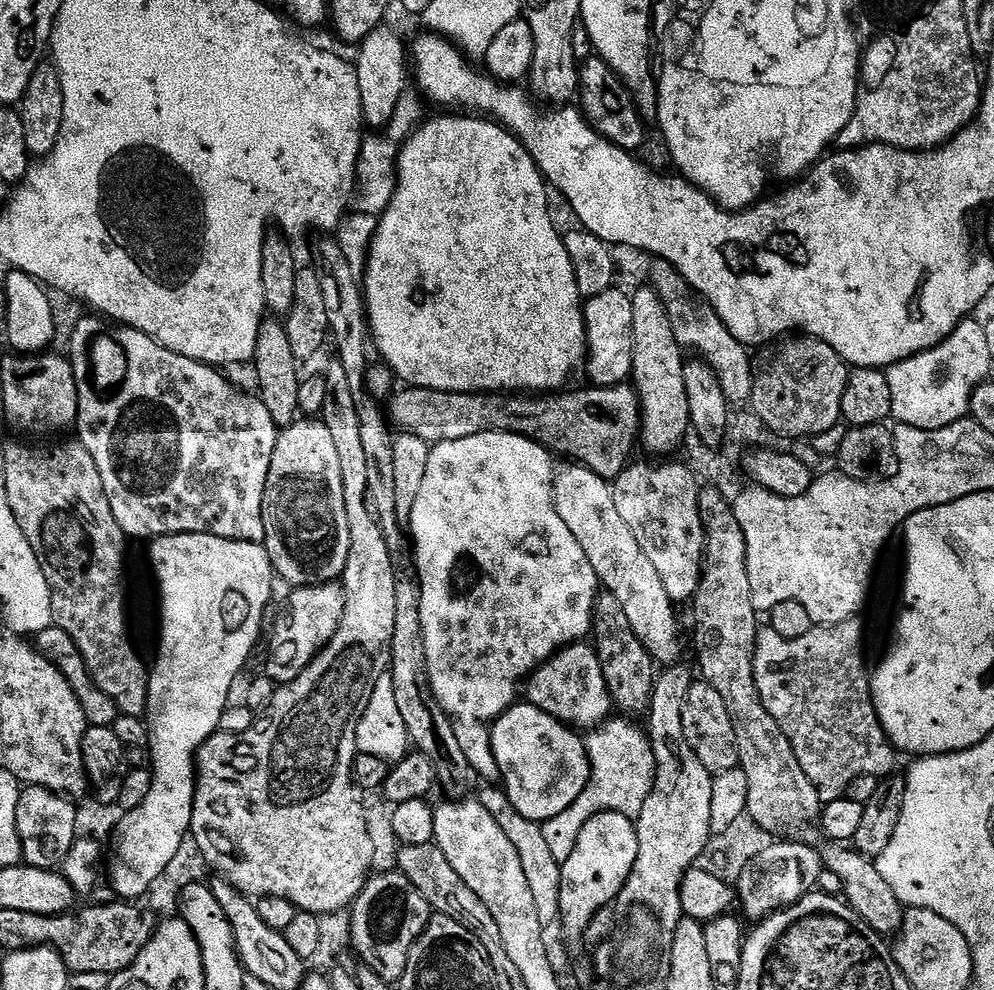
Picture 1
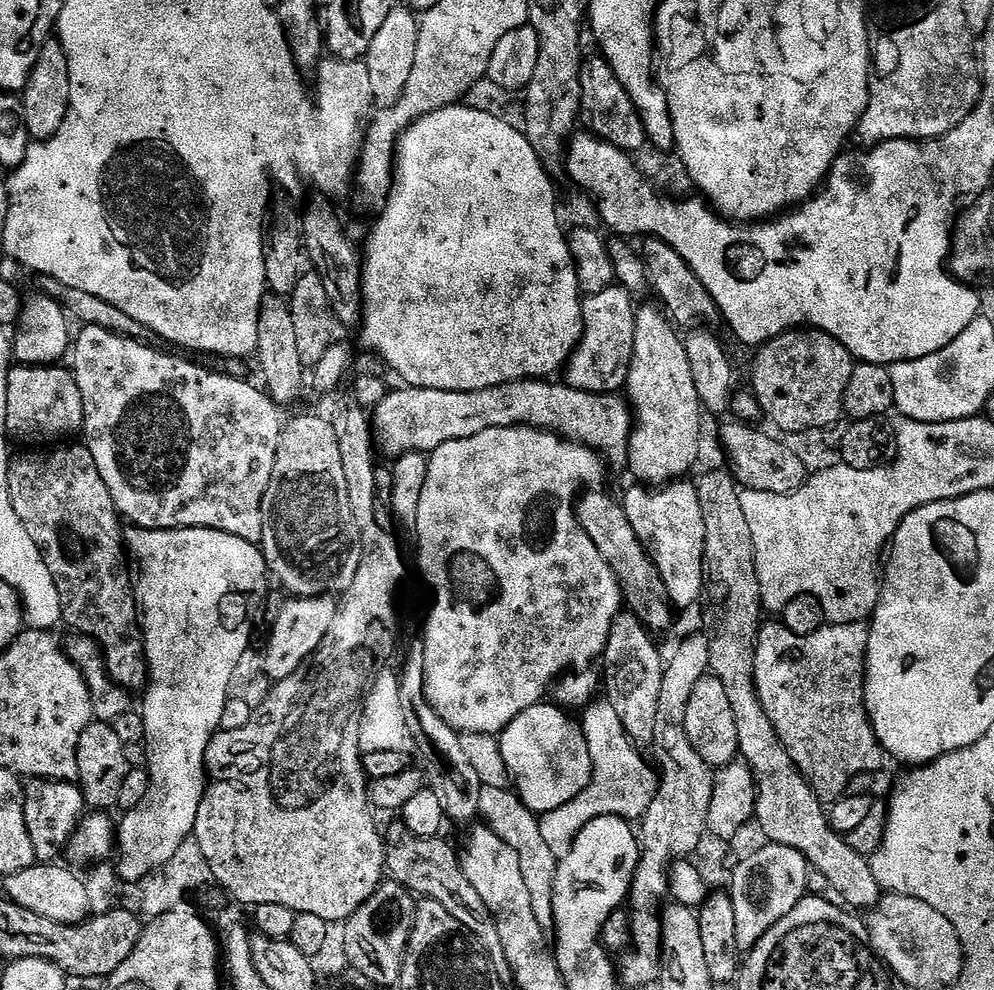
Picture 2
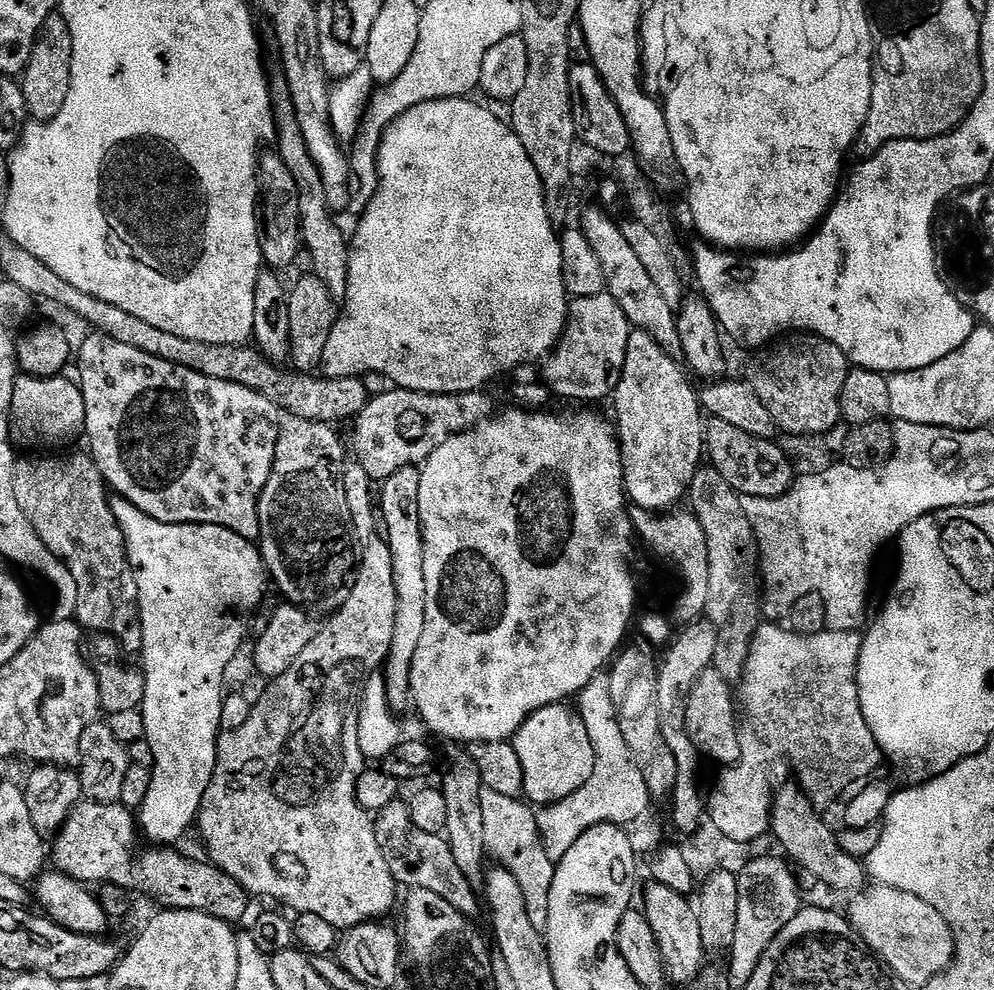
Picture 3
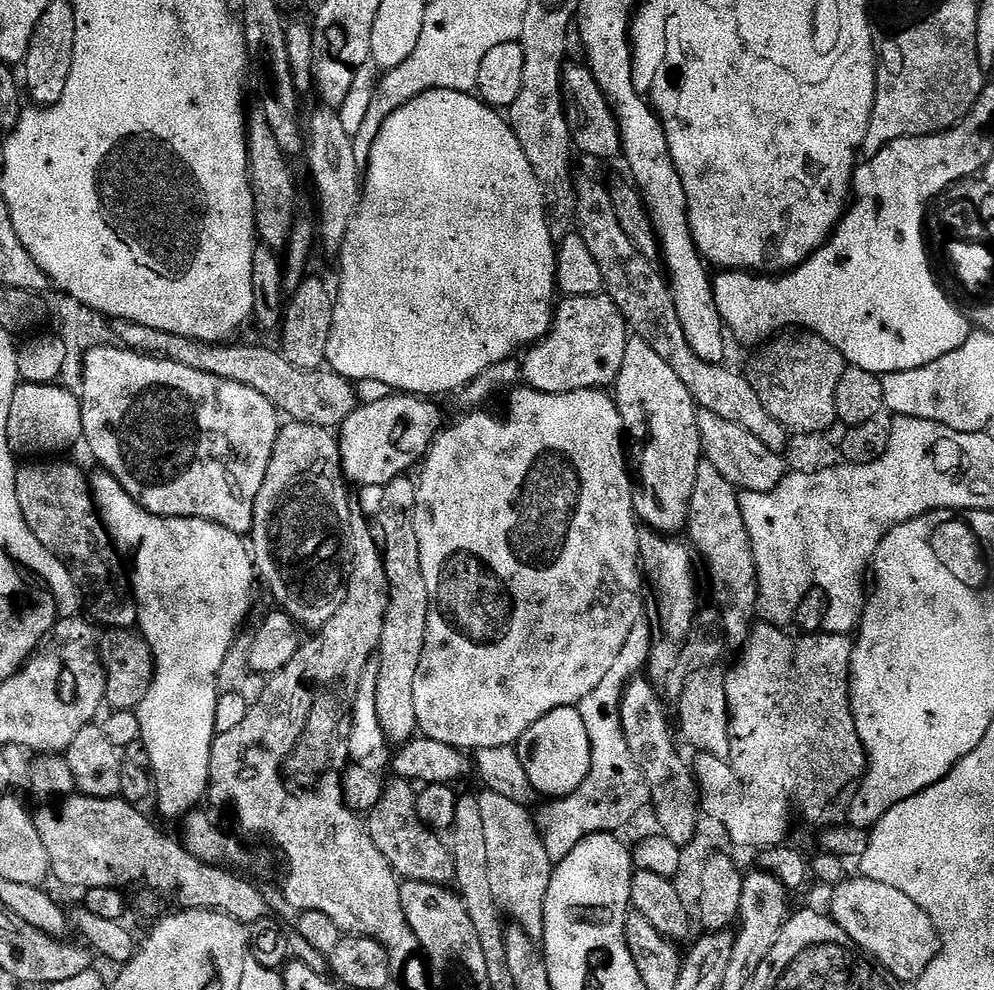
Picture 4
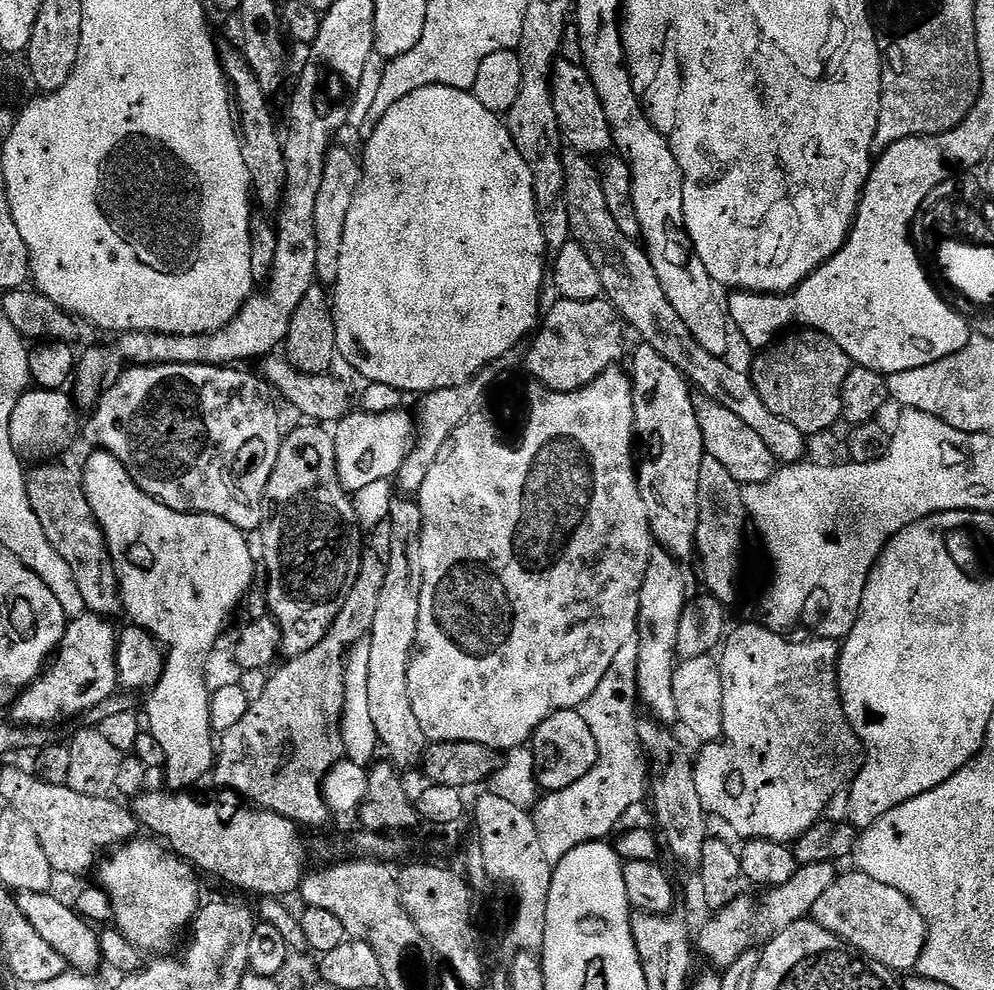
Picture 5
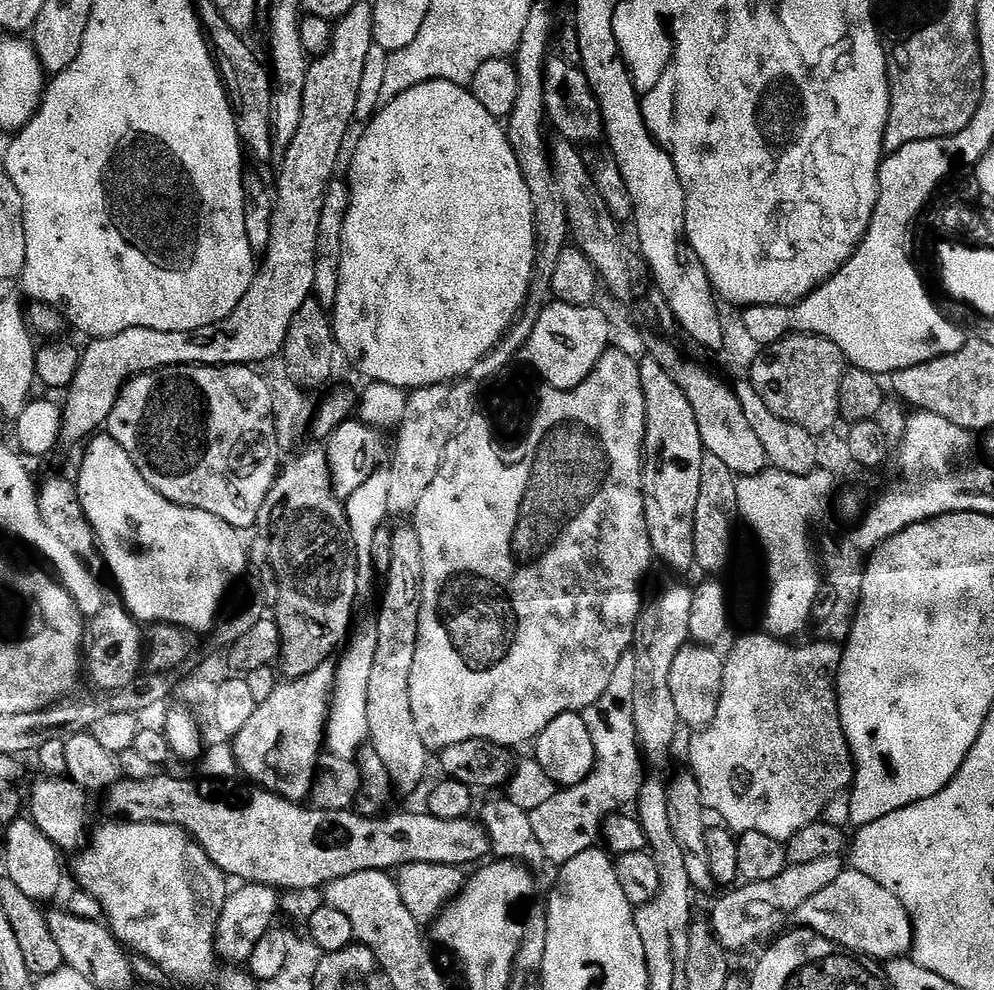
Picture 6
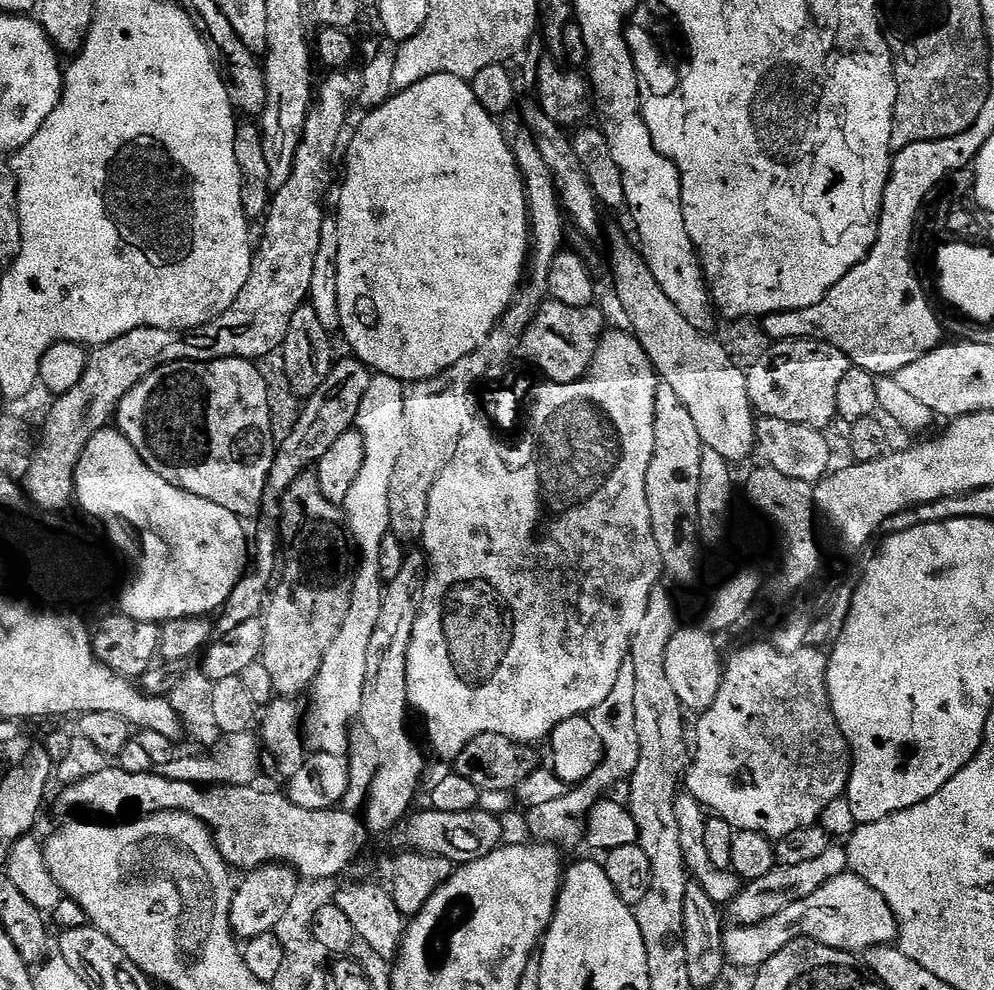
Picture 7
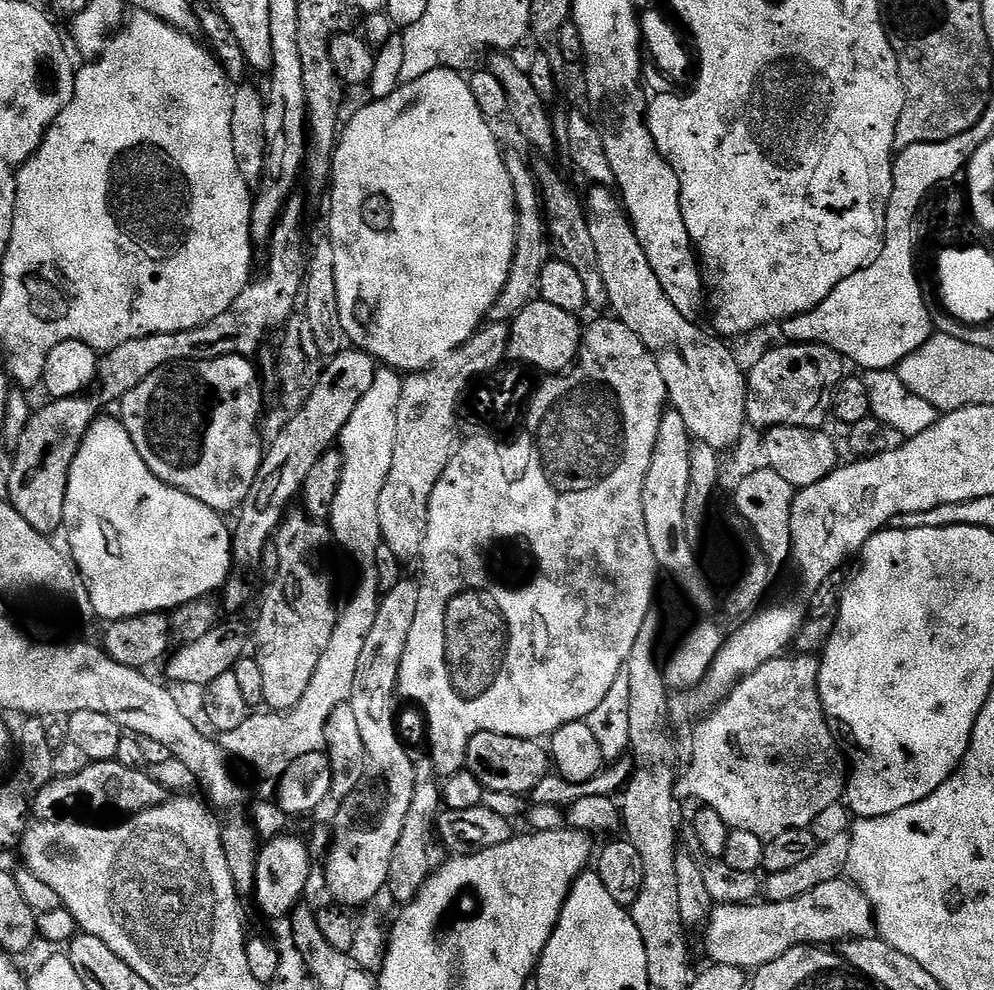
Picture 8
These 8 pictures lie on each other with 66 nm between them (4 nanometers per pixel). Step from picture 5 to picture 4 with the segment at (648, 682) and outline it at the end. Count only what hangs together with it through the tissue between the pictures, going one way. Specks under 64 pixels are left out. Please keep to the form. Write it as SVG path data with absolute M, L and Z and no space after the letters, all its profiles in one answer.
M644 530L640 533L640 563L643 575L650 585L650 592L652 588L653 594L656 595L655 619L658 621L658 635L652 642L646 676L657 686L667 685L670 674L675 672L676 663L680 660L680 650L692 632L692 623L696 620L698 611L696 576L692 573L693 549L687 543L684 545L676 539L680 538L673 538L655 530Z

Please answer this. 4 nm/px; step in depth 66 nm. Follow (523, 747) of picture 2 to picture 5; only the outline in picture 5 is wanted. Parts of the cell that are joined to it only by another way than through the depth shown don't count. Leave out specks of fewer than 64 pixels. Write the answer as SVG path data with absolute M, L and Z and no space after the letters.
M576 710L555 712L553 716L546 718L542 726L538 726L533 732L530 747L536 763L536 781L545 793L561 792L566 790L566 786L574 786L578 778L586 778L586 774L590 774L598 758L598 746L594 742L594 734L590 734L590 726L586 726L586 718L582 718Z

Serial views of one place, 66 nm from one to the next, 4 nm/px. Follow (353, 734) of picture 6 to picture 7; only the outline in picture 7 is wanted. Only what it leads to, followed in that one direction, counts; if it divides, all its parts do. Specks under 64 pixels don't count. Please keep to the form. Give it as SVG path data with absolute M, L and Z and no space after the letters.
M357 591L350 602L350 610L346 614L346 622L338 630L338 638L326 650L326 658L322 658L319 677L311 689L312 696L312 724L316 729L307 733L306 744L313 753L325 752L335 756L347 757L348 755L348 732L323 732L320 727L323 724L344 724L348 719L355 717L360 710L360 699L366 682L366 654L370 654L370 638L374 638L374 626L378 626L378 617L382 614L382 595L372 592Z

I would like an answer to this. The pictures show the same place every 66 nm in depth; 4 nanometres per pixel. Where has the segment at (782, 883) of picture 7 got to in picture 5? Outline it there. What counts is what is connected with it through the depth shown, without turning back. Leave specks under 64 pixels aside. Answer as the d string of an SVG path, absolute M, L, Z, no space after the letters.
M814 862L801 864L796 873L788 882L782 885L769 887L764 897L756 901L748 894L742 894L730 906L713 911L712 917L700 928L700 933L695 933L694 948L697 953L704 955L708 964L713 964L716 970L723 970L734 966L742 954L773 940L786 926L794 926L794 922L805 919L813 910L814 902L834 886L838 875L835 863Z

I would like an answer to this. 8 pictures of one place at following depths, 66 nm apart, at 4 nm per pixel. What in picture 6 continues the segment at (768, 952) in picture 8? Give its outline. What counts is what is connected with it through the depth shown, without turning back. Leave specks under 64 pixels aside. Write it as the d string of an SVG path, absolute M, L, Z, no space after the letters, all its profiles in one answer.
M845 870L837 880L830 882L830 886L826 886L826 890L822 890L822 894L814 894L810 902L802 902L794 914L794 920L799 927L808 928L822 938L839 944L845 952L876 962L898 960L912 951L912 919L906 906L902 906L902 902L898 902L898 898L894 898L886 886L878 886L874 878L855 870Z

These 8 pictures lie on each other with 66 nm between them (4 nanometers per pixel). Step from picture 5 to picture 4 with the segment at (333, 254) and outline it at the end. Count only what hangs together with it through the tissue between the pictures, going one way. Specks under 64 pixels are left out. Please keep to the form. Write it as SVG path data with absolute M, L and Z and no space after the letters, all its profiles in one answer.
M335 107L316 108L306 120L306 161L312 166L316 179L316 200L320 203L318 240L332 254L339 253L344 245L350 222L356 216L362 195L362 162L354 158L353 133L342 126L340 113Z

